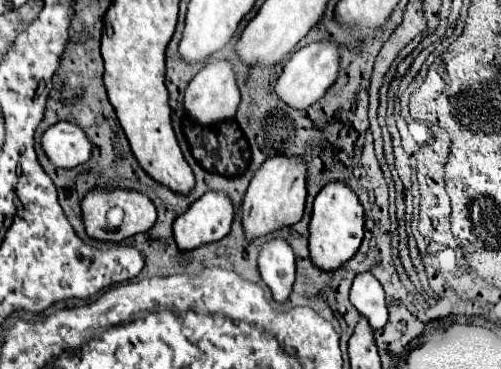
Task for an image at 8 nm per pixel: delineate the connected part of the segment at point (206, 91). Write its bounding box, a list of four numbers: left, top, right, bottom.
[185,59,241,125]

